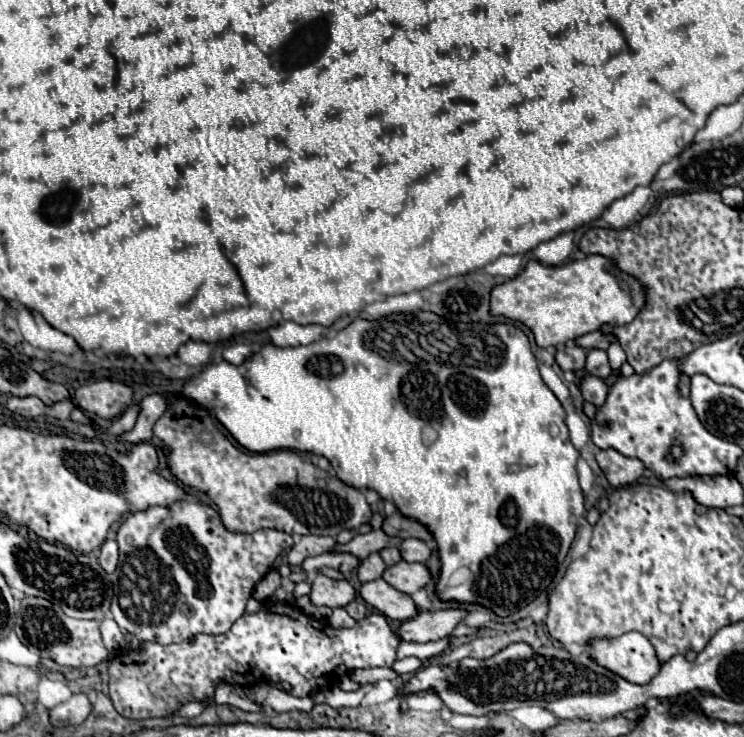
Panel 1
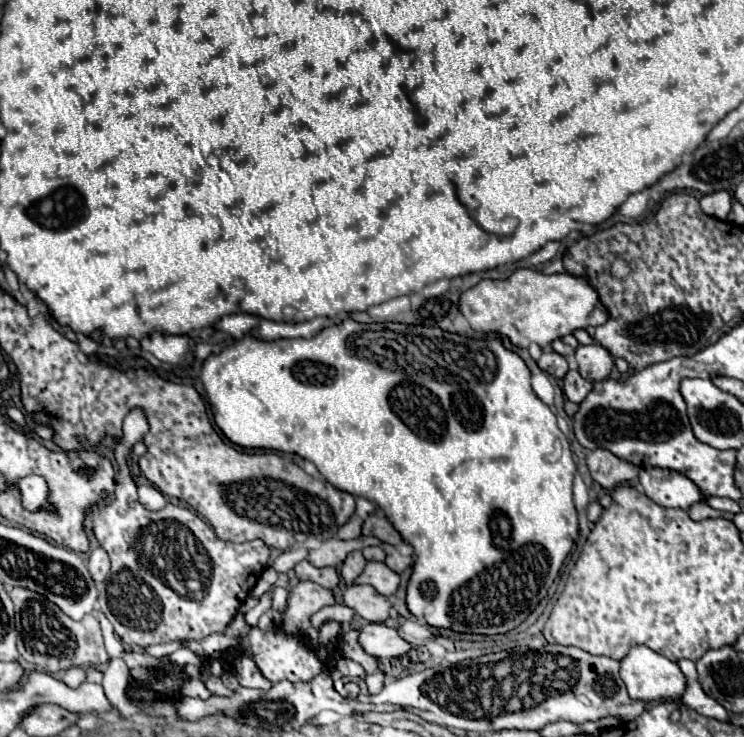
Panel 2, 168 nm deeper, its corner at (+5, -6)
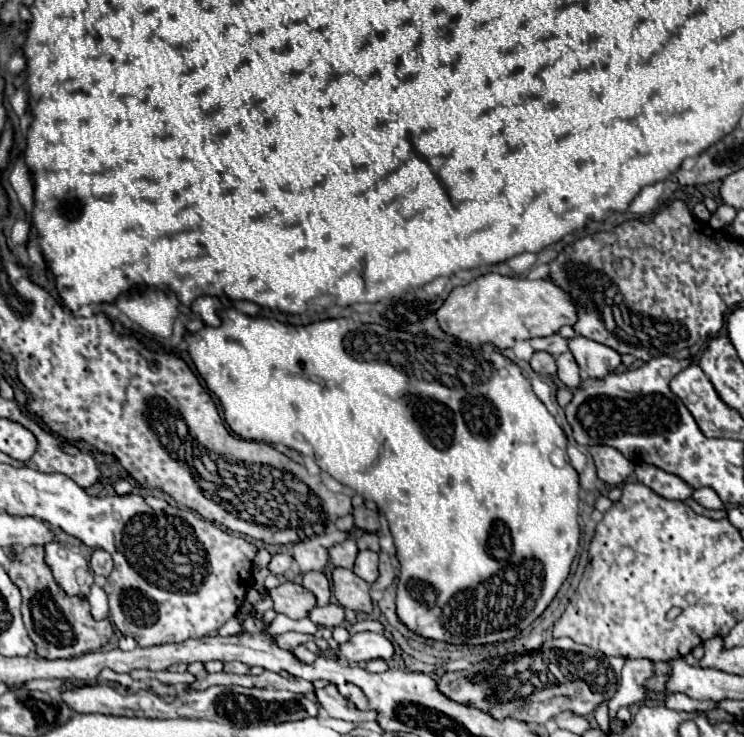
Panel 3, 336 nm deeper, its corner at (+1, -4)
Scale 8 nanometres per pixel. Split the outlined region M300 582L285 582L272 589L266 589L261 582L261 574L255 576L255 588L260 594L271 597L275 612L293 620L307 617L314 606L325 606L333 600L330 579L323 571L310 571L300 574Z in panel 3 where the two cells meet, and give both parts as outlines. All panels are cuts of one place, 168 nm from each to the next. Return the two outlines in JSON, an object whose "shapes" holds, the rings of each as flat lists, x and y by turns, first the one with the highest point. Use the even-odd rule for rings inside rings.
{"shapes":[[[310,571,300,574,301,585,309,590,316,599,317,606,325,606,333,600,330,579,323,571]],[[261,574,255,576,255,588,260,594,271,597,275,612,284,614,293,620,300,620,307,617,311,608,316,606,316,599,309,590,303,588,301,582,285,582,272,589,266,589,261,582]]]}

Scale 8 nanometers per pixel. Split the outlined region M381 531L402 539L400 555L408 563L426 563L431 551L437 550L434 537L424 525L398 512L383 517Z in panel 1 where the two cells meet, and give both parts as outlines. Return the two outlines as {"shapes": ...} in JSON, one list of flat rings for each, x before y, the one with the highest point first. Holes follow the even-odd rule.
{"shapes":[[[398,512,392,516,383,517,381,531,384,531,388,536,396,536,401,539,417,538,423,540,431,548,431,551,437,550,434,537,424,525,416,520,406,518]],[[417,538,402,539,399,549,403,560,408,563,426,563,431,554,431,548]]]}

